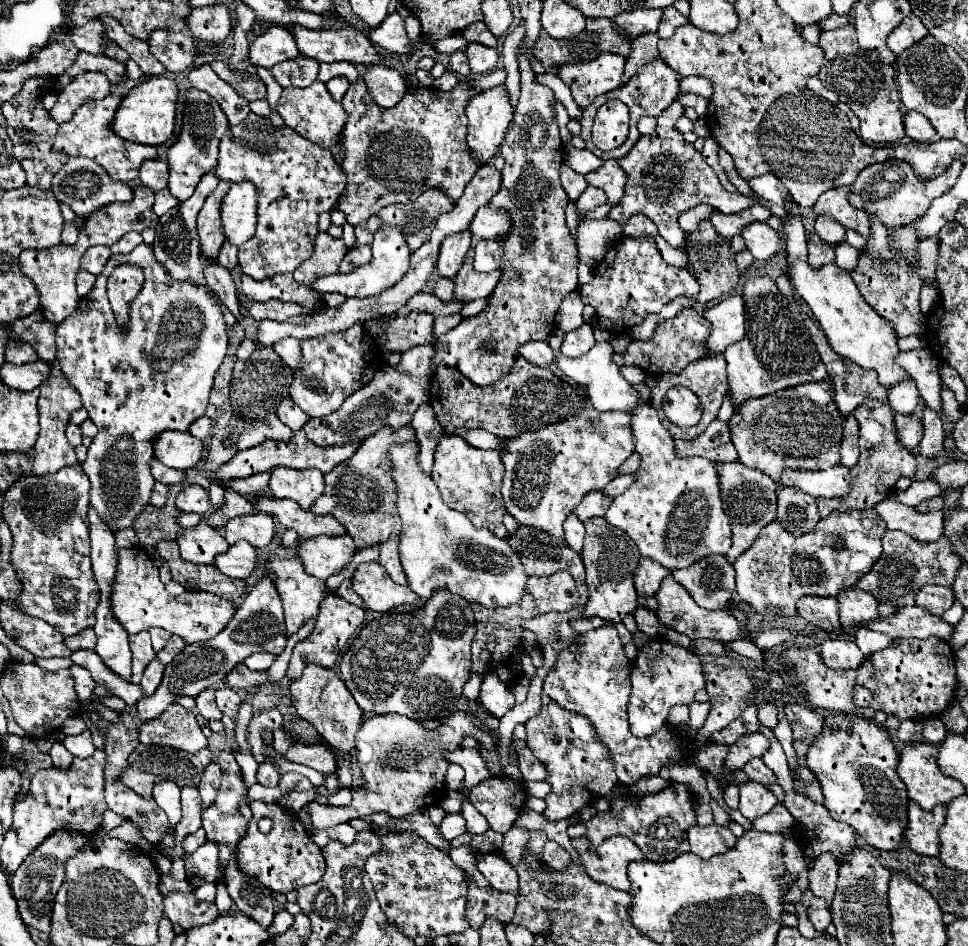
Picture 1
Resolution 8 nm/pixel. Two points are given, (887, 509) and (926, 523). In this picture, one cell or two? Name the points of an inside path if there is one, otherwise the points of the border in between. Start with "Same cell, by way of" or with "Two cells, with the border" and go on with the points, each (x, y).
Same cell, by way of (907, 513)

